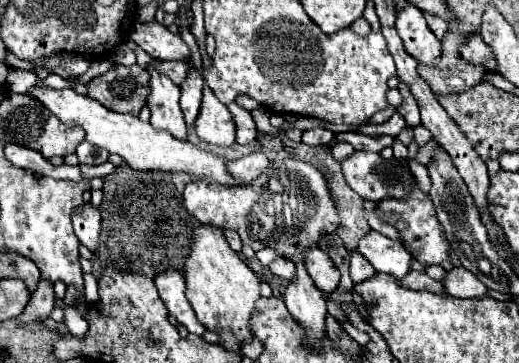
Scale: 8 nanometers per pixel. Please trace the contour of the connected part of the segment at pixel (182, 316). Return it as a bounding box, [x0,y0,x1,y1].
[153,269,205,335]

